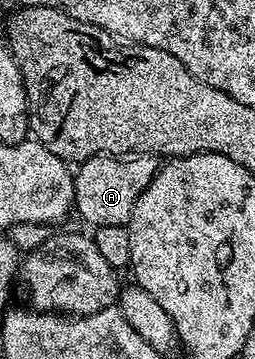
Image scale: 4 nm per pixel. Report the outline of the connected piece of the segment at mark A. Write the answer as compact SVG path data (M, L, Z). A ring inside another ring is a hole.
M96 155L85 159L75 172L76 202L75 214L81 215L92 229L97 227L123 227L132 220L134 205L154 177L160 172L161 160L154 155Z

